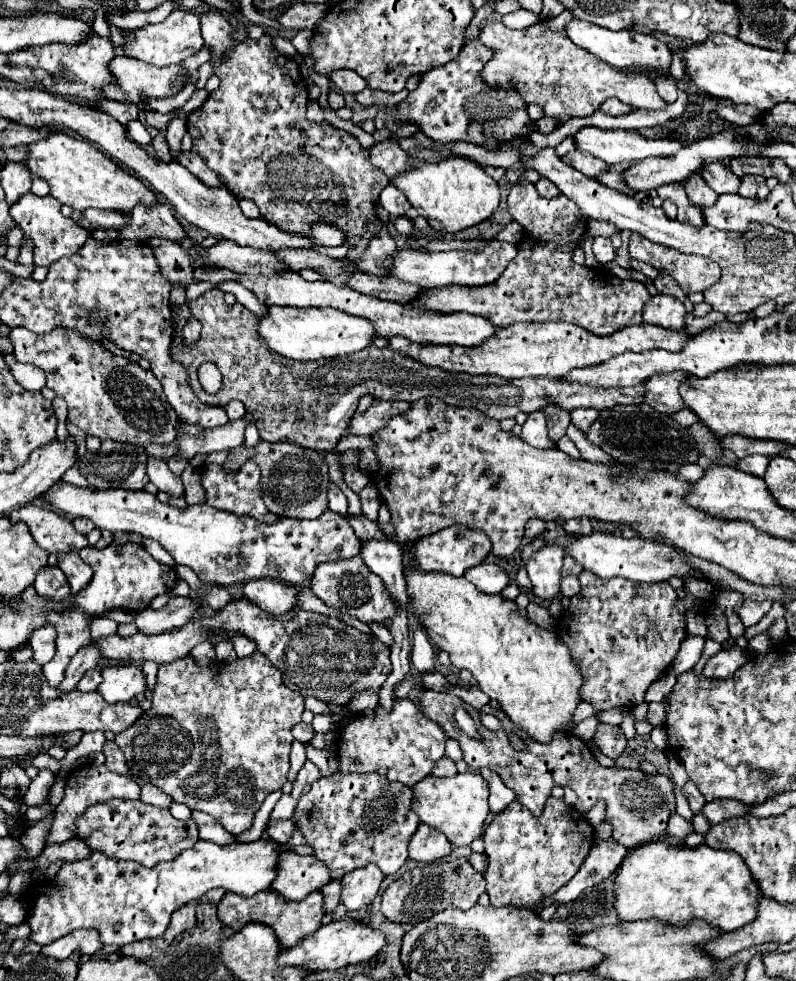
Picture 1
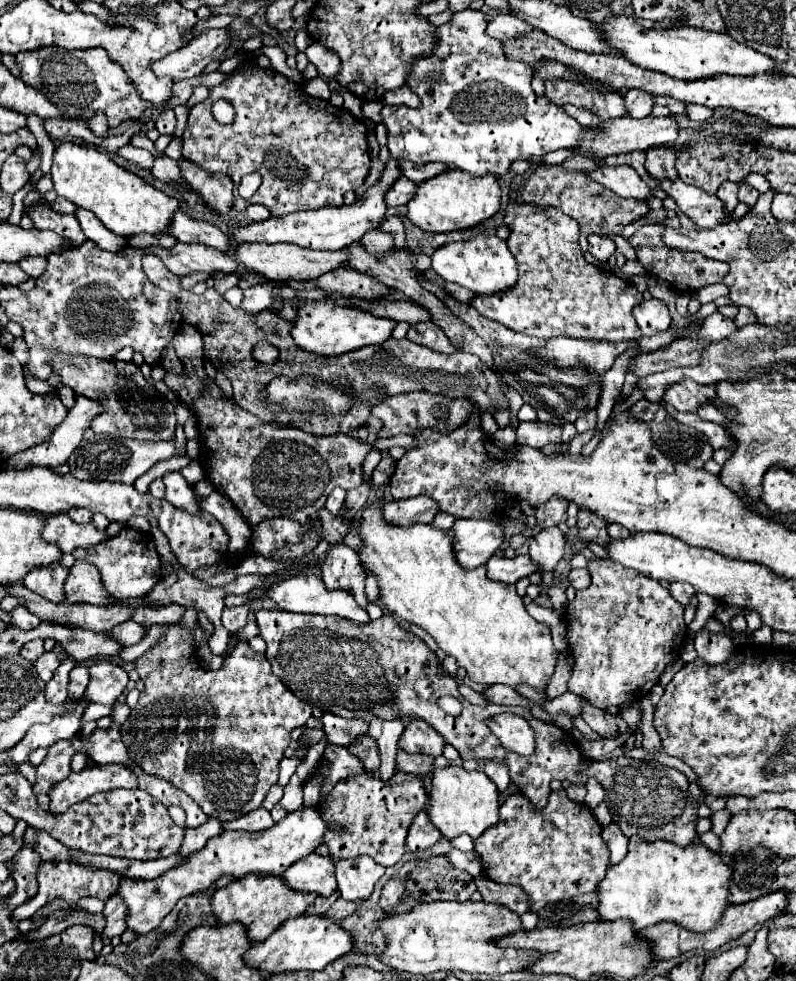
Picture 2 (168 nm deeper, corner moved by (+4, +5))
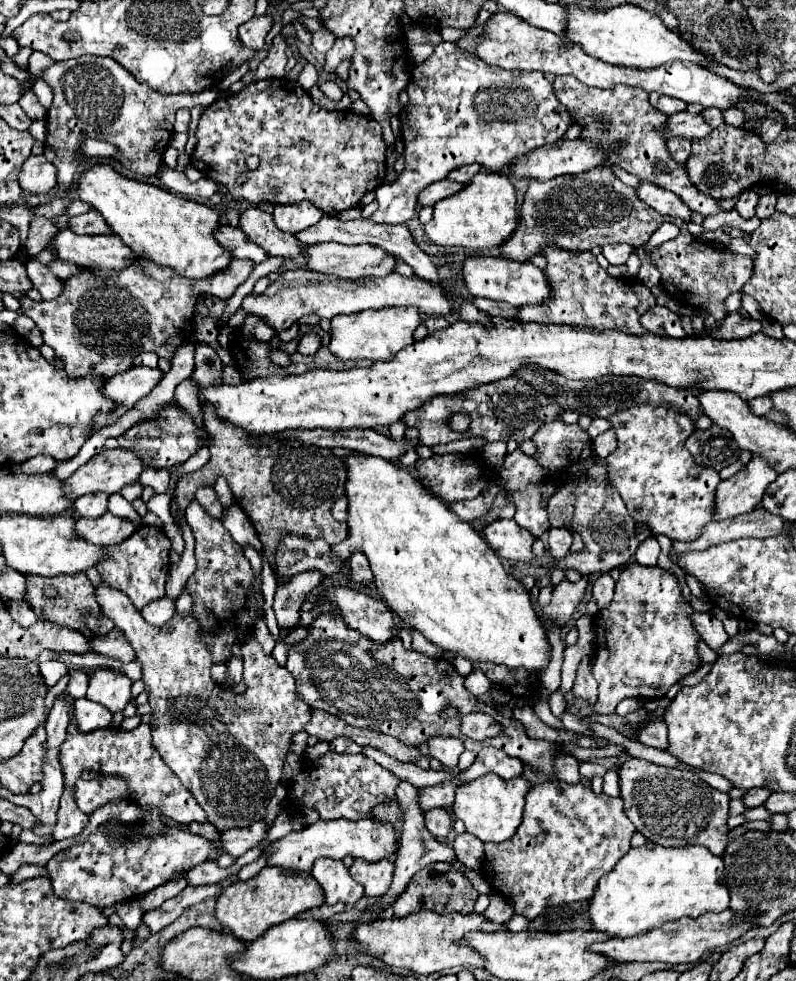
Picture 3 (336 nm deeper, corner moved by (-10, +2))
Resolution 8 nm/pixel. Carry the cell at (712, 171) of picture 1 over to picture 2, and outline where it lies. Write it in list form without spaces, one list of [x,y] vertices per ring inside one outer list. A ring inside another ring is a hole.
[[[727,181],[727,183],[723,183],[723,185],[719,187],[719,191],[717,191],[717,197],[725,203],[725,213],[727,213],[729,217],[733,215],[735,207],[737,207],[737,203],[739,203],[739,199],[737,199],[737,189],[739,189],[737,183]]]

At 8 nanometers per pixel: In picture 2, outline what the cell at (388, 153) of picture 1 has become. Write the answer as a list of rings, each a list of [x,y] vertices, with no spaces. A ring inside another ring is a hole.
[[[403,161],[401,163],[401,171],[405,177],[413,179],[413,183],[421,183],[425,179],[433,179],[437,177],[439,173],[447,171],[447,167],[443,163],[427,163],[427,165],[415,165],[415,163],[409,163],[409,161]]]

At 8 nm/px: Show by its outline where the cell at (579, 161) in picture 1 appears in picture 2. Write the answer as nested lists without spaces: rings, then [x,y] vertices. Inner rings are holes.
[[[617,165],[617,167],[603,167],[593,173],[589,173],[597,183],[605,185],[613,193],[621,197],[635,197],[635,199],[651,199],[653,193],[647,187],[647,183],[637,175],[637,171],[629,165]]]

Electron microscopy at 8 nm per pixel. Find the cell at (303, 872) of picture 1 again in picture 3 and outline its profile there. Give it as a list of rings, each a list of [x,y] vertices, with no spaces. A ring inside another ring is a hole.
[[[319,858],[315,860],[311,874],[323,888],[327,904],[343,902],[351,906],[363,896],[363,886],[351,878],[347,866],[341,860]]]

